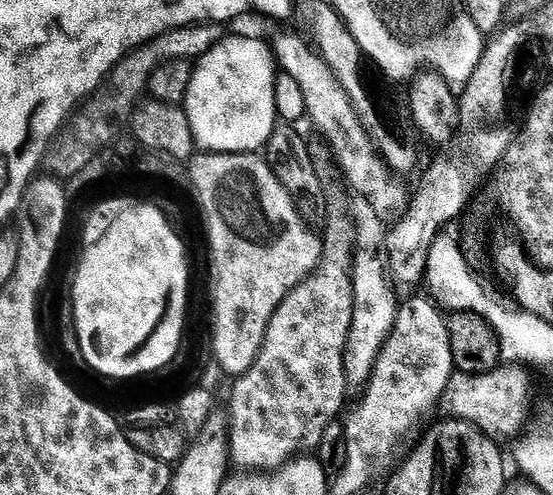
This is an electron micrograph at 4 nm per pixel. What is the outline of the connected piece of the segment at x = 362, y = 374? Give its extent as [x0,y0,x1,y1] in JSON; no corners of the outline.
[345,258,399,391]

